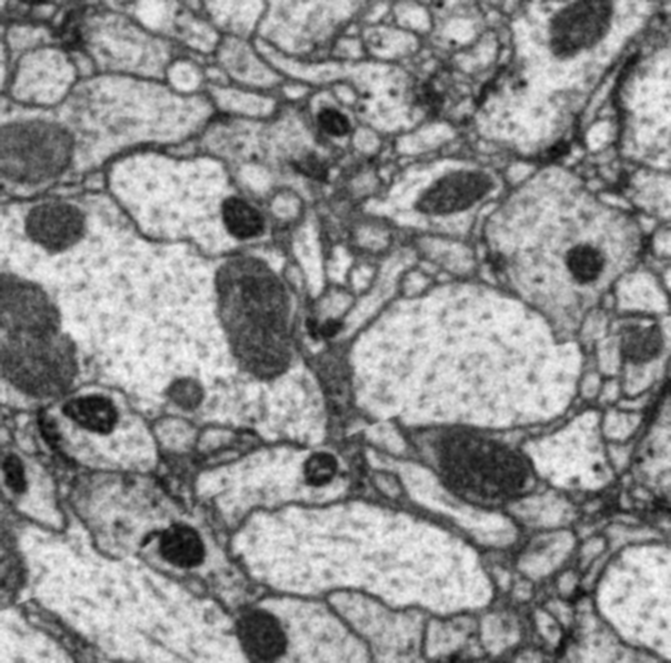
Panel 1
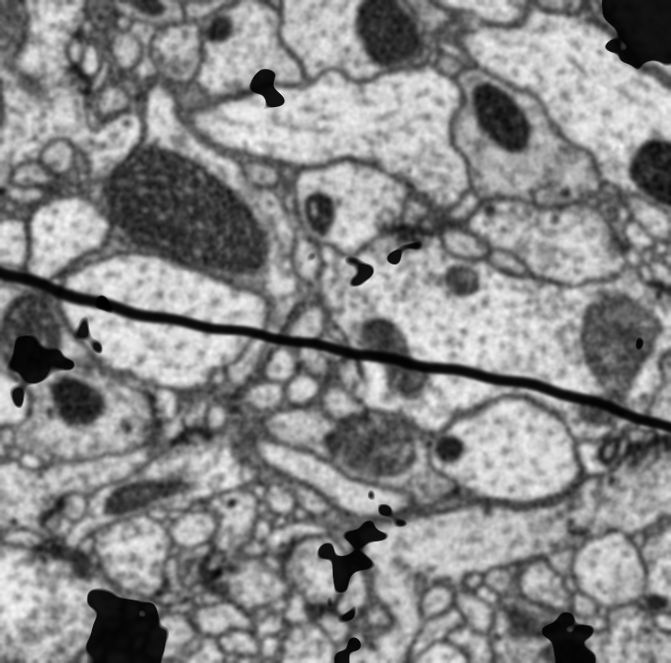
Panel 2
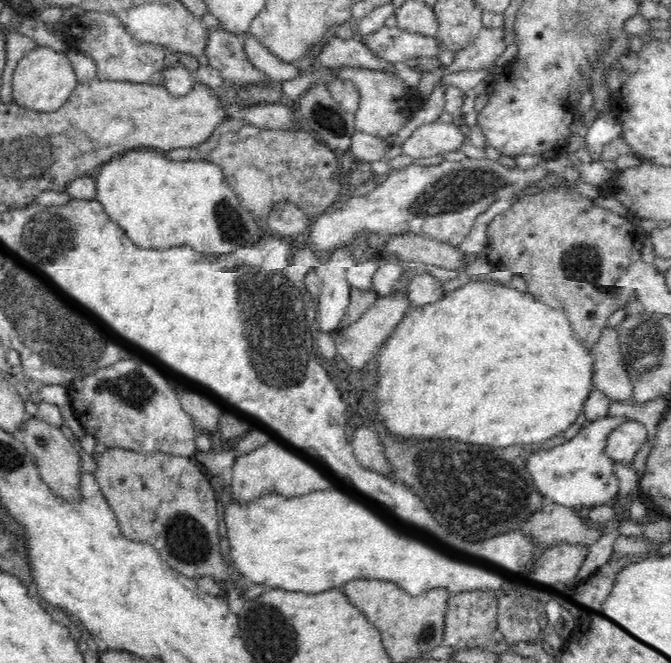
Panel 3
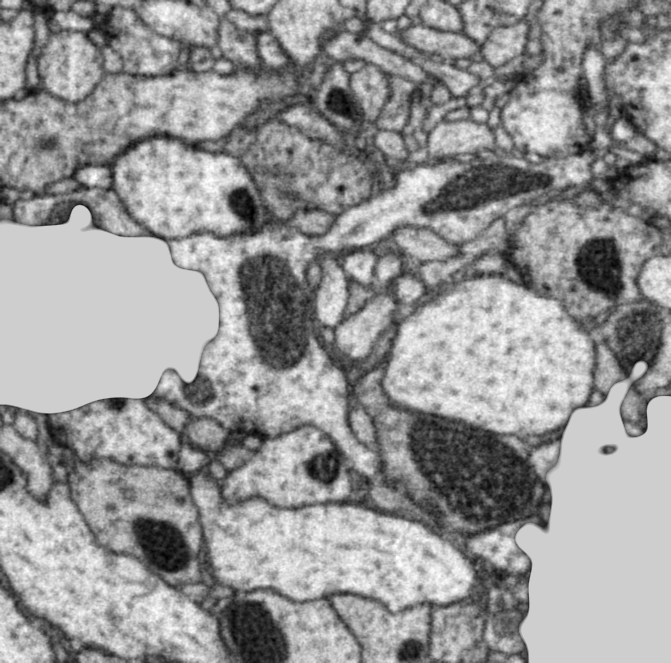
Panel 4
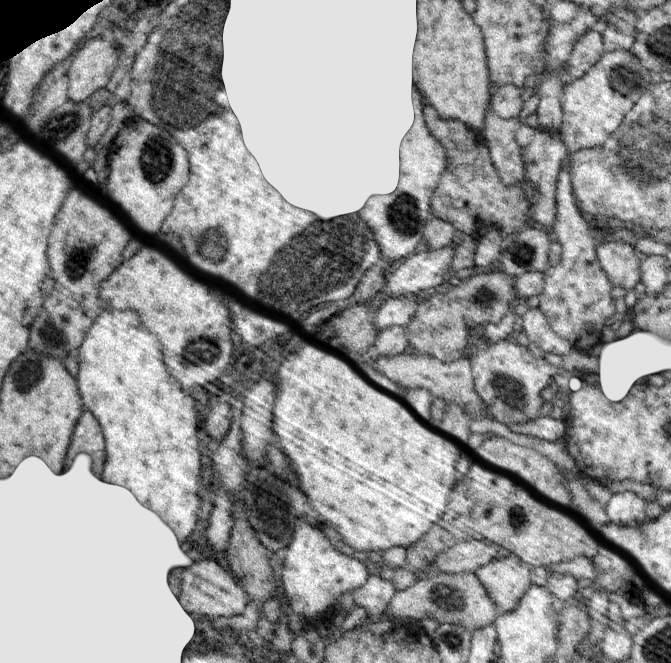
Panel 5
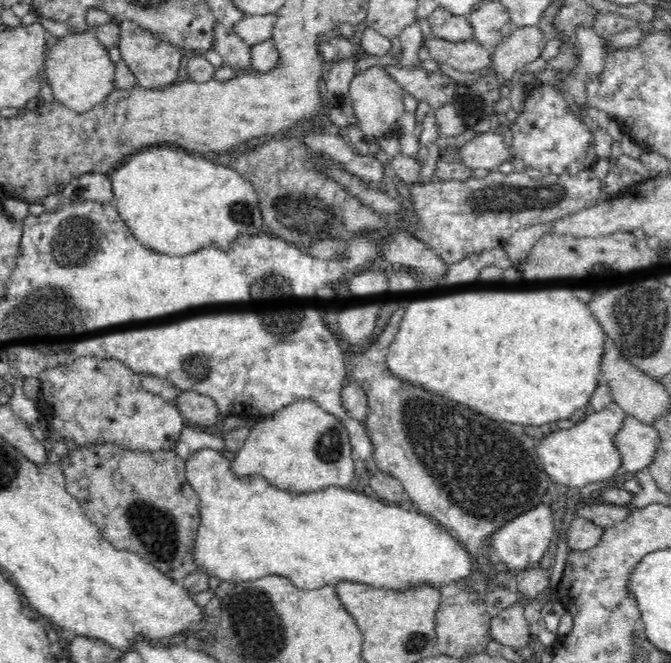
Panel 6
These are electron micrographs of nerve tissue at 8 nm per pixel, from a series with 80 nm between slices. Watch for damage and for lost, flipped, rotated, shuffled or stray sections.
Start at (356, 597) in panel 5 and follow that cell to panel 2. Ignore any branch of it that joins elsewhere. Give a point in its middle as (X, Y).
(8, 242)

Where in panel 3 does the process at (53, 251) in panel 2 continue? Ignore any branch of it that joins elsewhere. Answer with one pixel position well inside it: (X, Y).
(579, 472)

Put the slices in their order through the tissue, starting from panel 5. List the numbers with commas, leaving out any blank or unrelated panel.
5, 1, 3, 4, 6, 2

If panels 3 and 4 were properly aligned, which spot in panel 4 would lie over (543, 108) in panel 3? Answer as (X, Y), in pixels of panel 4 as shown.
(556, 106)

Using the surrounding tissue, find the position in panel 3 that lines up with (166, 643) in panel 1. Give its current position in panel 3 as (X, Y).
(172, 641)

